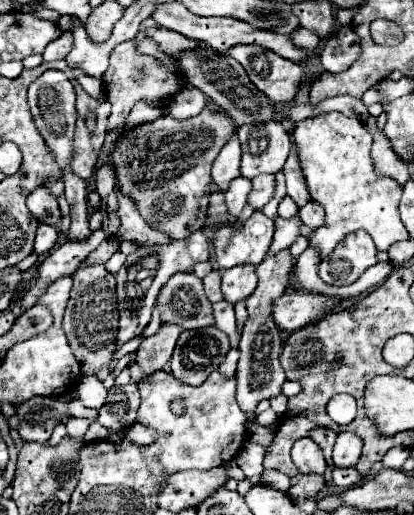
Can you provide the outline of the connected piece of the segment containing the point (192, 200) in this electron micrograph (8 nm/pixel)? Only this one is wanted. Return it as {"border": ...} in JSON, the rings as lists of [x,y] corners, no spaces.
{"border":[[[208,105],[202,113],[184,121],[162,115],[154,123],[140,125],[128,131],[112,153],[118,173],[116,187],[138,203],[142,217],[152,227],[174,239],[184,239],[204,227],[210,197],[210,167],[234,133],[234,121],[224,111],[212,111]]]}

